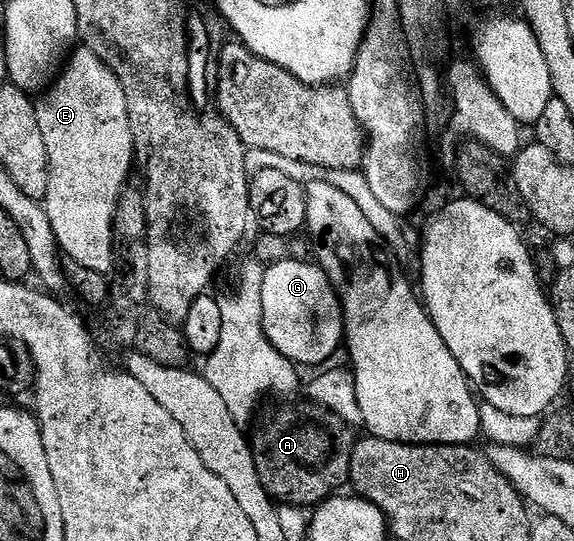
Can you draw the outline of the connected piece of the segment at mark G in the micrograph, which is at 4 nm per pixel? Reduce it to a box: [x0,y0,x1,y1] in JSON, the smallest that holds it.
[262,258,345,365]

